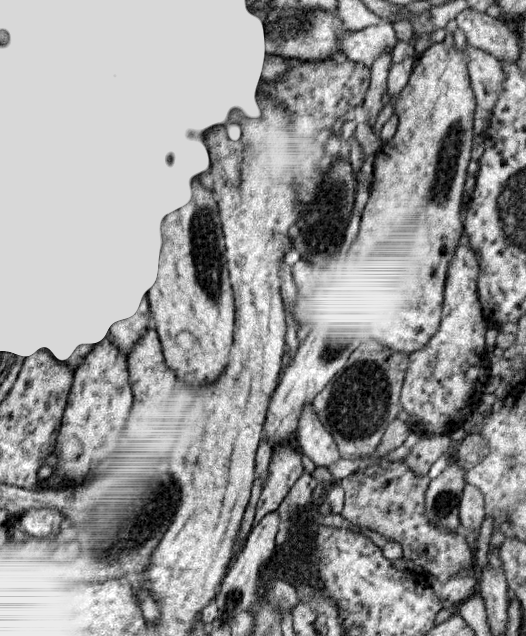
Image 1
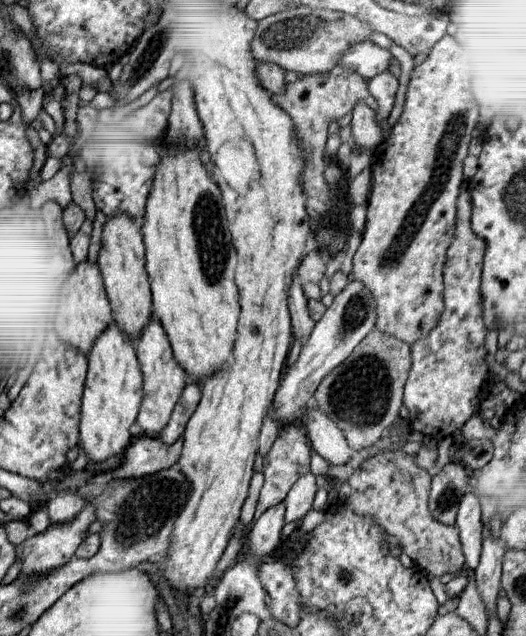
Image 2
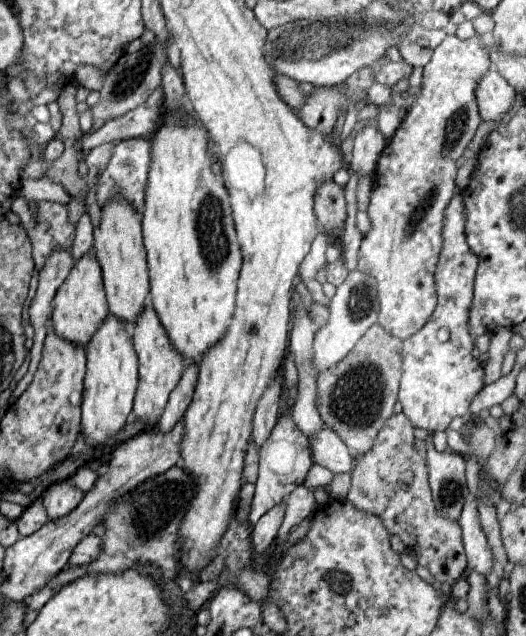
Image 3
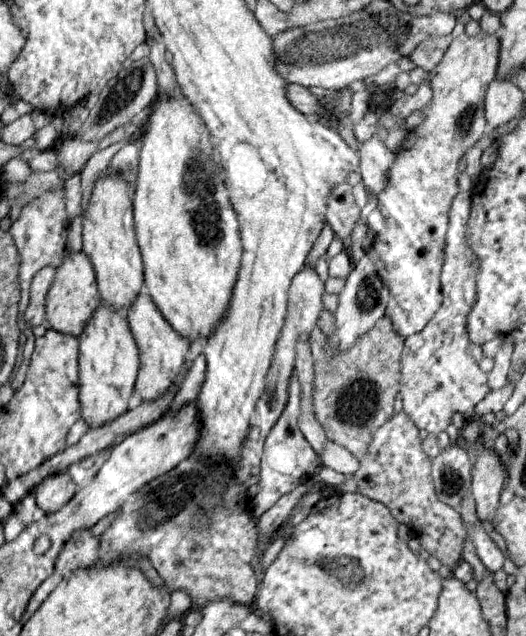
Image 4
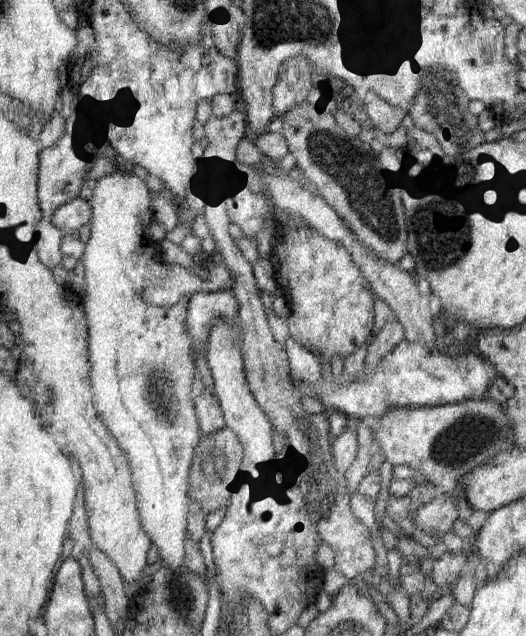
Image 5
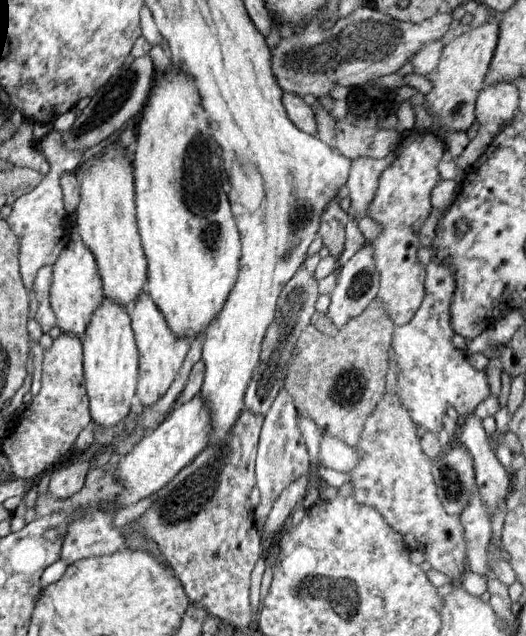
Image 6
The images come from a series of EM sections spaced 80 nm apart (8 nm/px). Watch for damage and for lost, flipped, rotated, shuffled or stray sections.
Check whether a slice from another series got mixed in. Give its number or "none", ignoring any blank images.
5

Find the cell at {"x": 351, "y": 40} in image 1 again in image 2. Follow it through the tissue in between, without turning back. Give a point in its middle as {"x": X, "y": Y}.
{"x": 368, "y": 59}

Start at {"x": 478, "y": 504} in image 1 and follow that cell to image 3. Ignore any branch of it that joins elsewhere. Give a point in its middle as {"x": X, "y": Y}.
{"x": 480, "y": 558}

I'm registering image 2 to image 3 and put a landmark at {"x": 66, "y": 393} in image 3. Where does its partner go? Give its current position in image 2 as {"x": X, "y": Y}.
{"x": 68, "y": 388}

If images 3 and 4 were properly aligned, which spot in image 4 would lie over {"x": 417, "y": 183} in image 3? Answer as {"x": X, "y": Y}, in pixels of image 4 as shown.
{"x": 426, "y": 181}

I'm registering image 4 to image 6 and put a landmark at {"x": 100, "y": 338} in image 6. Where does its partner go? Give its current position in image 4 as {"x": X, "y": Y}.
{"x": 95, "y": 330}

